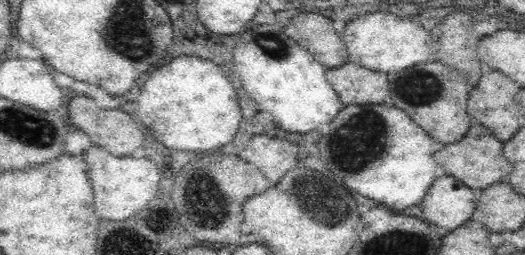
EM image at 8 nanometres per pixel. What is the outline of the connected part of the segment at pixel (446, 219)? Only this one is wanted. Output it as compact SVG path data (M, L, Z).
M453 176L437 177L421 201L424 220L454 230L470 221L477 208L477 197L476 190Z

